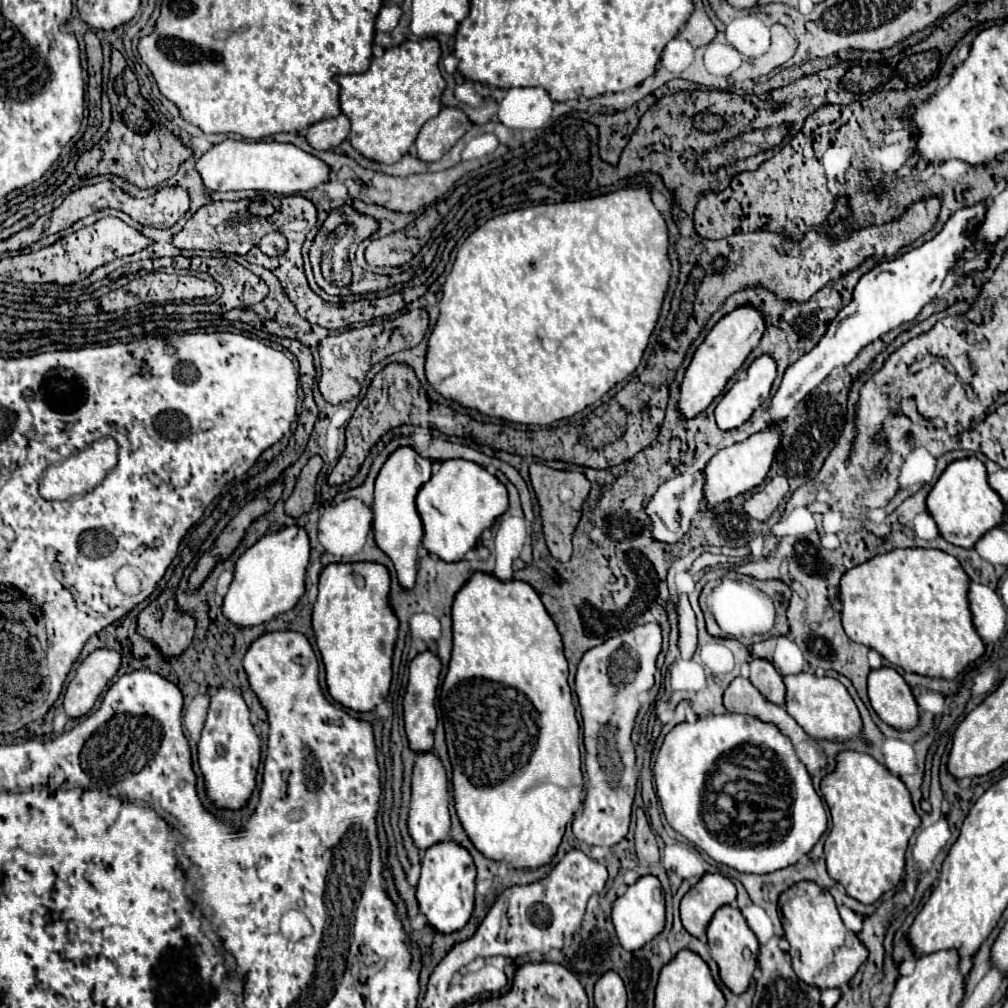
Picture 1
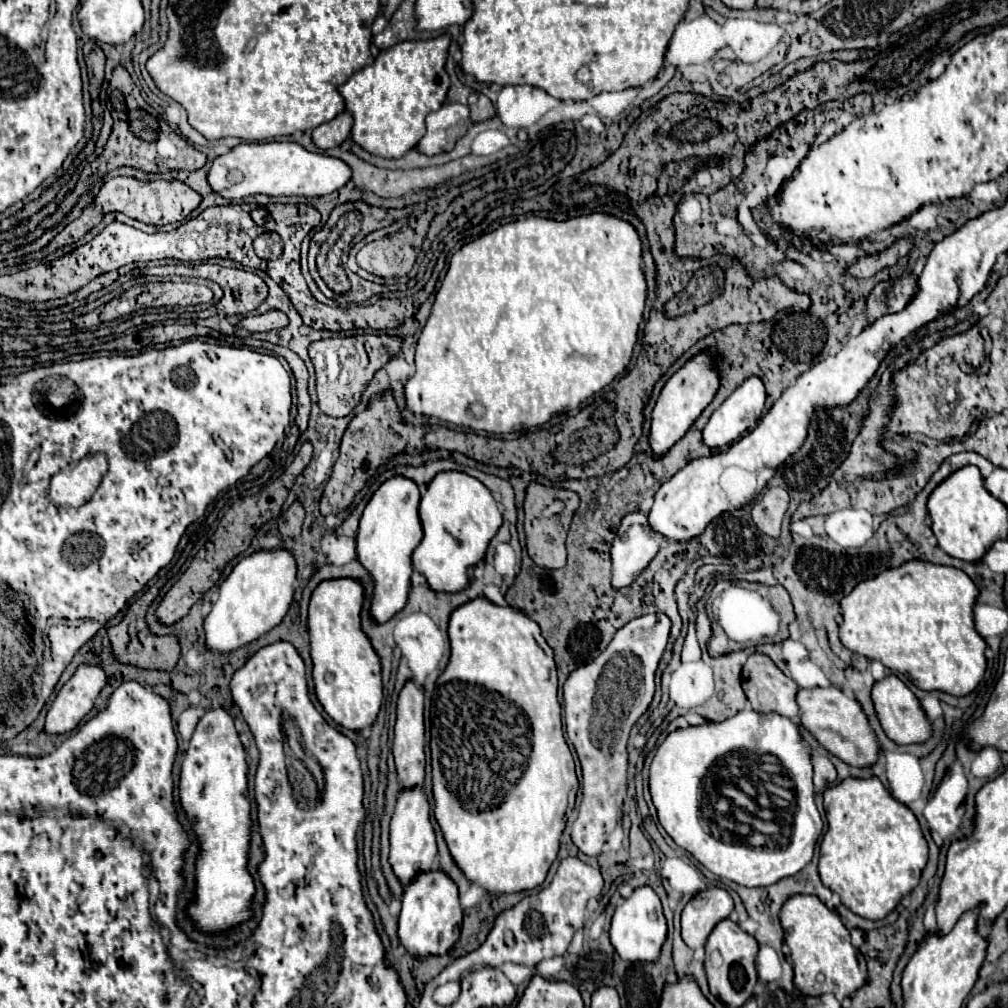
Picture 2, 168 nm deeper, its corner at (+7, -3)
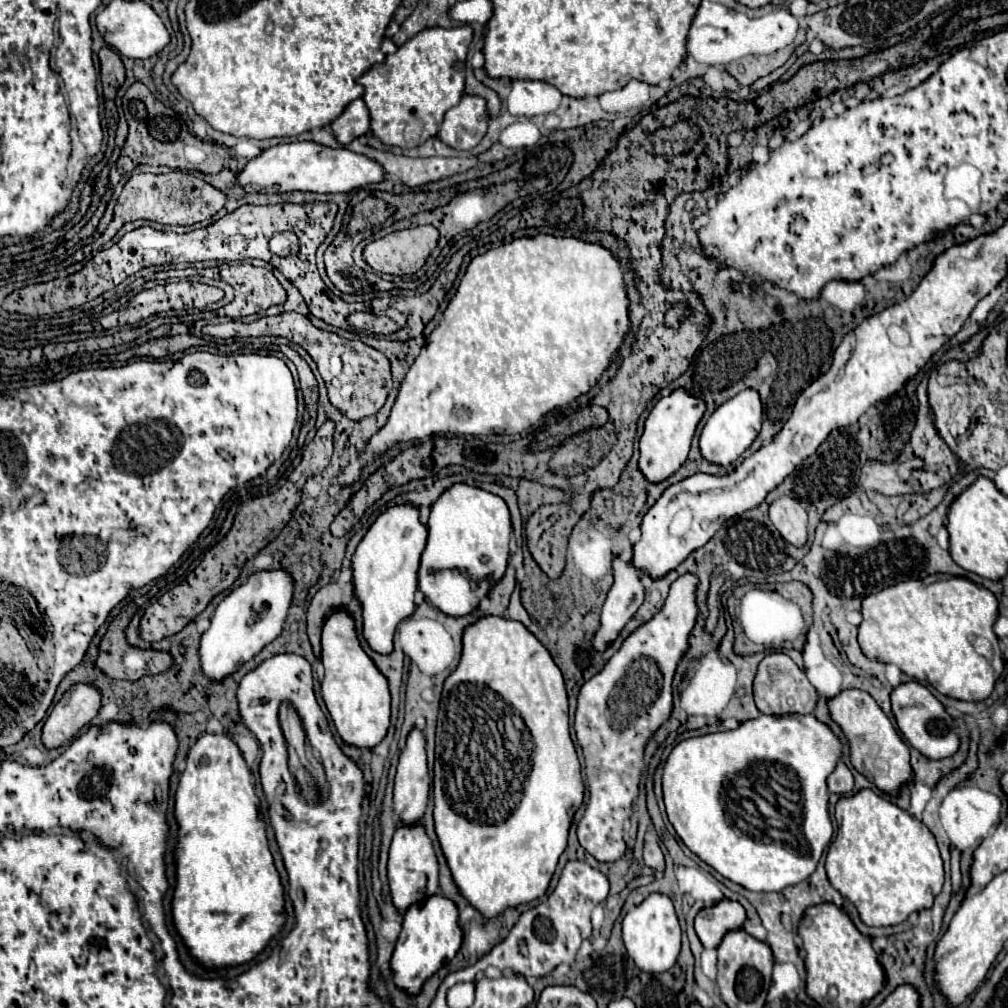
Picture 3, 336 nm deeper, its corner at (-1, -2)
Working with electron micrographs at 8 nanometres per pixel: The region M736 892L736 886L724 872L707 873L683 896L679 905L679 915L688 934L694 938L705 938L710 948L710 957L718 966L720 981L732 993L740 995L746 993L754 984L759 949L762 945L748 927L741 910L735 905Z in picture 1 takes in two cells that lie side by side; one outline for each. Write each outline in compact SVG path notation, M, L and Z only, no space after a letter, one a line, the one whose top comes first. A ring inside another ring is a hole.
M724 872L707 873L683 896L679 915L688 934L704 939L707 926L720 907L733 905L737 889Z
M735 904L720 907L707 926L705 940L710 948L710 957L718 966L720 981L734 994L746 993L754 984L755 971L758 970L759 949L762 945L756 934L748 927L741 910Z

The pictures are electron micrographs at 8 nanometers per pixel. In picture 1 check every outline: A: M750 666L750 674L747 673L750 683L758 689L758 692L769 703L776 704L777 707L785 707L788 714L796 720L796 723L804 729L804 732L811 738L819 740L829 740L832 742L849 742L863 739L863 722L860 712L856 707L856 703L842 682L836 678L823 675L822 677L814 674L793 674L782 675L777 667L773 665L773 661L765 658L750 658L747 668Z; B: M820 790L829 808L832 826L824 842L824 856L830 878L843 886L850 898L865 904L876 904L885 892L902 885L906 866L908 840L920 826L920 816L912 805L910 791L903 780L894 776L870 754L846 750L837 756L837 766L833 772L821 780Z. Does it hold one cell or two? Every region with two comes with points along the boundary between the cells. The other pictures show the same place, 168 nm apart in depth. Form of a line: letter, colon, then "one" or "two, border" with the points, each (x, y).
A: two, border (783, 675), (783, 684), (786, 691), (785, 706)
B: one

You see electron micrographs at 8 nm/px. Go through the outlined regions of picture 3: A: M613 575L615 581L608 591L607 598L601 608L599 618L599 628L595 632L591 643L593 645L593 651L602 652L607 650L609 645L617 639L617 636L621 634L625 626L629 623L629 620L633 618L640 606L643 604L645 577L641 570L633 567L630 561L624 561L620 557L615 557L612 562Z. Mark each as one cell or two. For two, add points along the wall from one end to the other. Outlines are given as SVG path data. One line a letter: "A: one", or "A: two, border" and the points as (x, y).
A: one

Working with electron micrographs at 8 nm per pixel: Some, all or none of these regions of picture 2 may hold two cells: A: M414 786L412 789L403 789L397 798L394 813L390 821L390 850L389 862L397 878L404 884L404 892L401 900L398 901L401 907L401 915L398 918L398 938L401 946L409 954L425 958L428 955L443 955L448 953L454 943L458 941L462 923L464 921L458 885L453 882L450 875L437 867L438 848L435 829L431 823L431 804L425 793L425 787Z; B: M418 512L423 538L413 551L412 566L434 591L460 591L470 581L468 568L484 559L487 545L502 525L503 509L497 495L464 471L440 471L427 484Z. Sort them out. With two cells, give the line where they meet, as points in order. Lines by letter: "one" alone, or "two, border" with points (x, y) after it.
A: two, border (436, 867), (434, 866), (429, 870), (421, 870), (405, 885)
B: one

